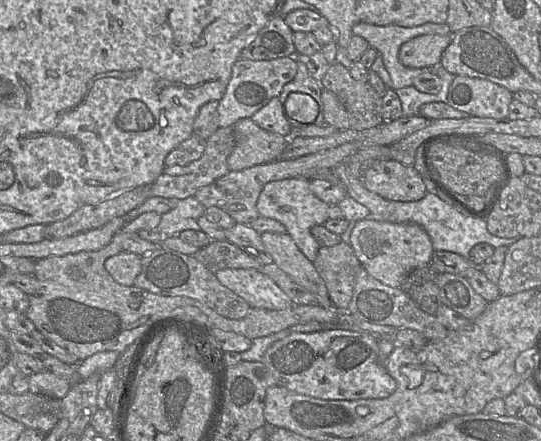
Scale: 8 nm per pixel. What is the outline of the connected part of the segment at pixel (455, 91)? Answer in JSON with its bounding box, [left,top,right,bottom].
[447,75,513,119]

